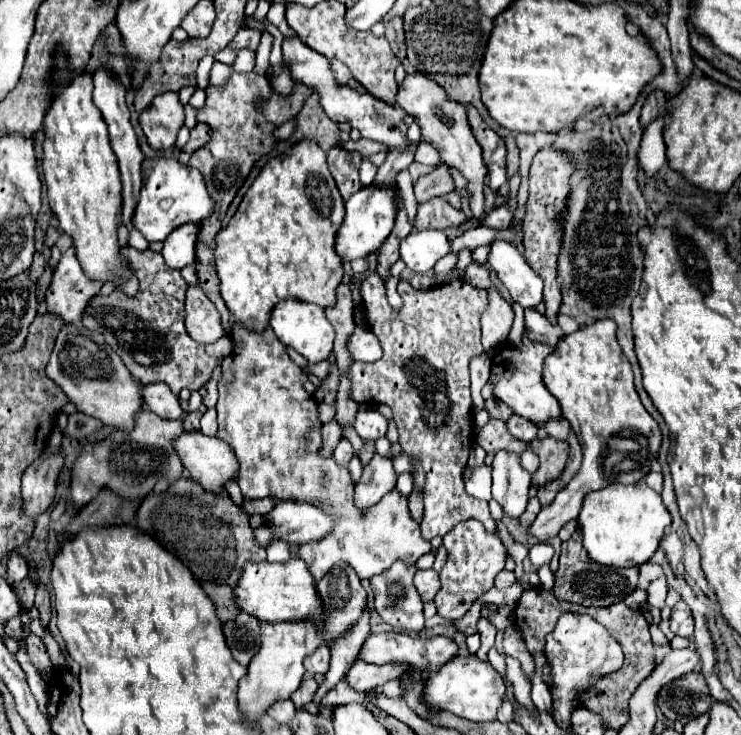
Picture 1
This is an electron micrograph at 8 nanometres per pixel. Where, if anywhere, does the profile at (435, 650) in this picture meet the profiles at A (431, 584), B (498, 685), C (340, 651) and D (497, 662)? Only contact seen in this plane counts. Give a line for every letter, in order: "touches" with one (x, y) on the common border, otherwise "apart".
A: apart
B: touches (441, 666)
C: touches (362, 644)
D: apart

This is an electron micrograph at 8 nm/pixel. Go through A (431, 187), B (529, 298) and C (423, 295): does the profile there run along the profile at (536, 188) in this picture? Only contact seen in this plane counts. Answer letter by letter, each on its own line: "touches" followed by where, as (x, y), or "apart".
A: apart
B: touches (536, 273)
C: apart

